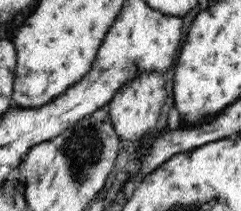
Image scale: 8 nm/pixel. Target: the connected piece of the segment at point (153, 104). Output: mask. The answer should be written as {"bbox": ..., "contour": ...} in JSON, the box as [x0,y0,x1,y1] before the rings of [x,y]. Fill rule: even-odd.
{"bbox":[108,73,167,141],"contour":[[[139,73],[115,93],[115,98],[108,102],[109,117],[120,141],[141,140],[149,130],[153,130],[159,122],[161,106],[165,104],[167,92],[165,92],[165,78],[161,73]]]}

